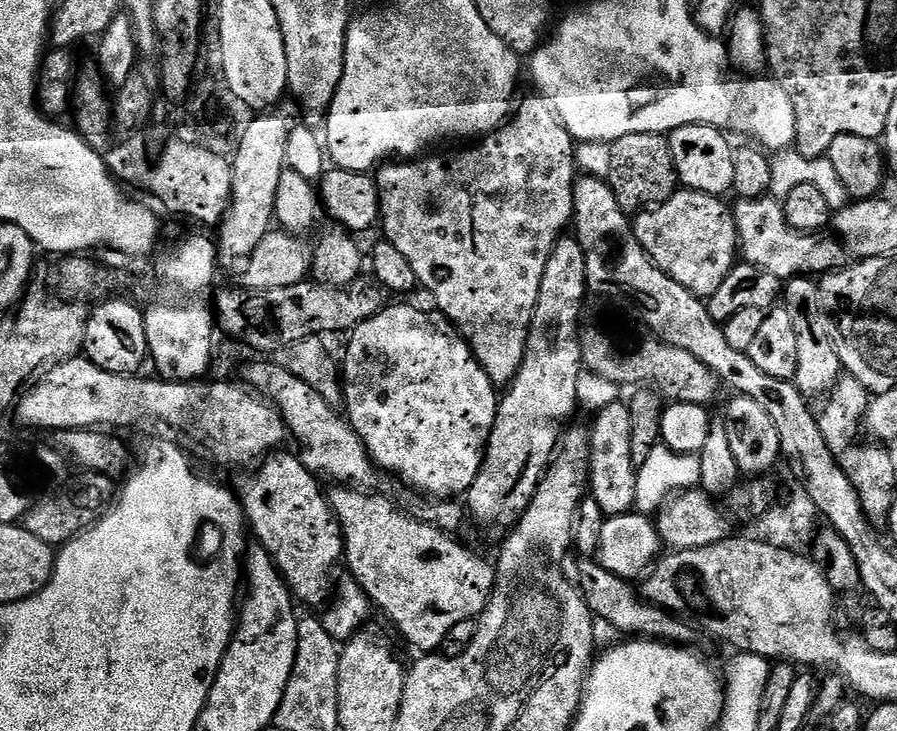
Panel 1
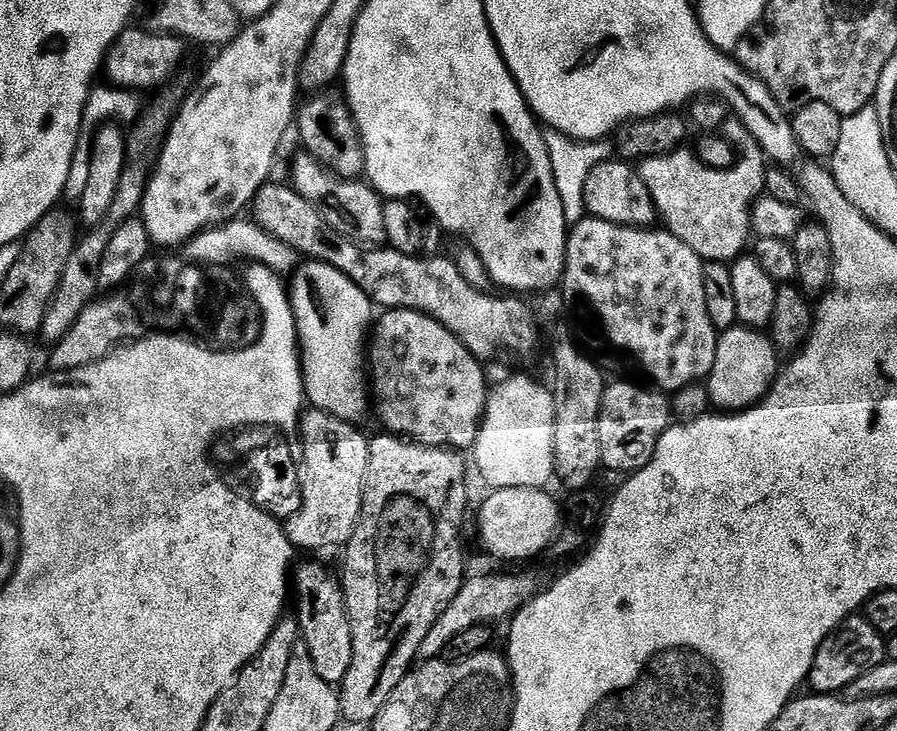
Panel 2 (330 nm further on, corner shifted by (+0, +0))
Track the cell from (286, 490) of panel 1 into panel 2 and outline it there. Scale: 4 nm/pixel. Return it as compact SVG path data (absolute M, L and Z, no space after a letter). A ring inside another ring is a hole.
M304 564L294 572L294 600L295 596L294 619L300 624L302 643L310 650L314 670L318 670L318 678L322 678L322 682L339 686L346 678L346 670L350 670L350 662L354 658L350 618L341 581L337 577L335 580L331 570L320 564Z

